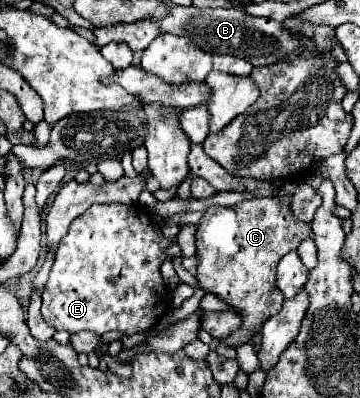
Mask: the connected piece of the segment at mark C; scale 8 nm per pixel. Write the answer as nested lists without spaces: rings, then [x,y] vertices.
[[[280,189],[278,196],[252,198],[228,208],[208,208],[196,230],[198,246],[198,282],[202,288],[228,302],[242,318],[242,326],[230,334],[224,344],[238,348],[260,334],[262,324],[278,314],[284,296],[276,286],[276,264],[280,258],[296,250],[298,244],[310,238],[310,224],[296,222],[290,212],[290,196]]]

